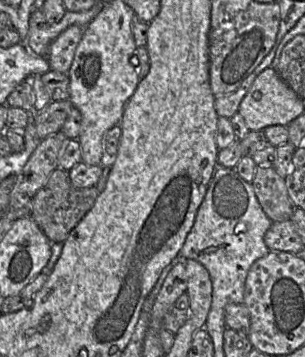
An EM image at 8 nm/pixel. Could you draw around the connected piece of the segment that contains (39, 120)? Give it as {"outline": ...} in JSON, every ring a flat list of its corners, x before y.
{"outline":[[70,99,52,100,47,106,34,113,34,123,38,137,42,140,49,135,61,131,72,107]]}

